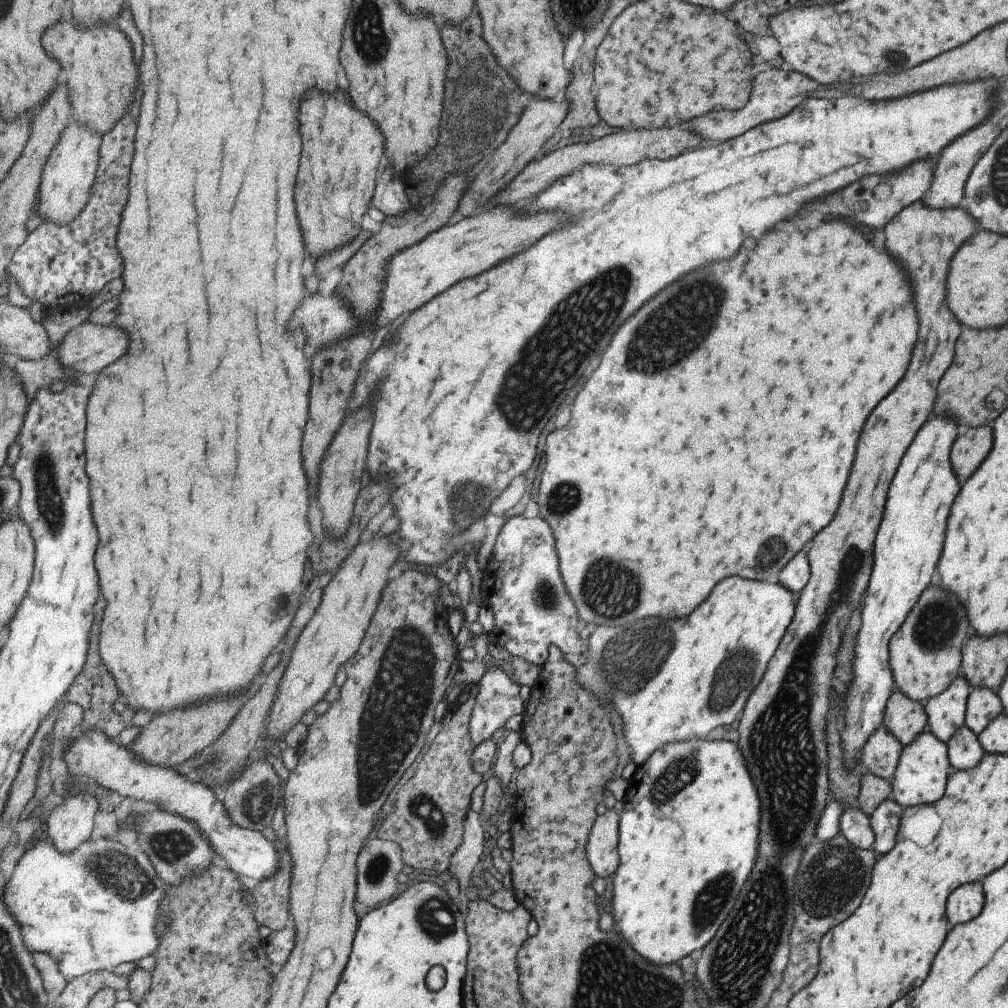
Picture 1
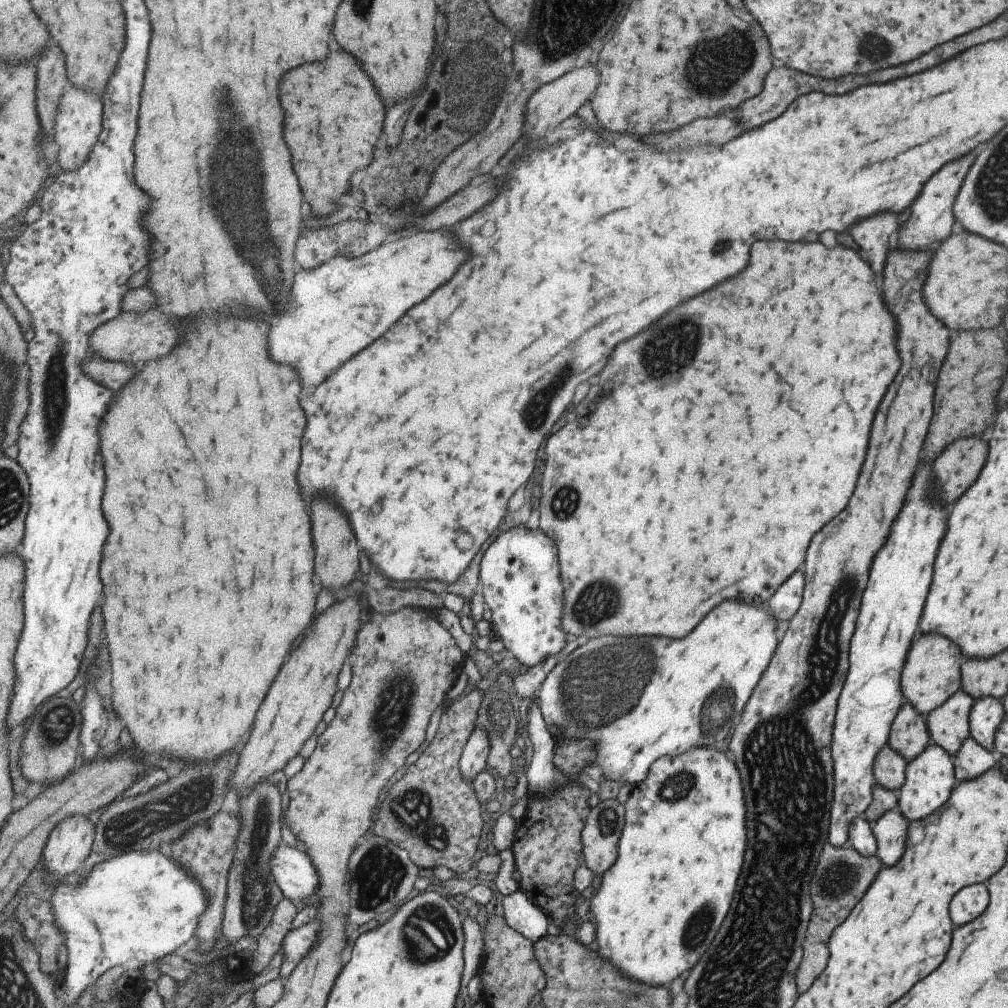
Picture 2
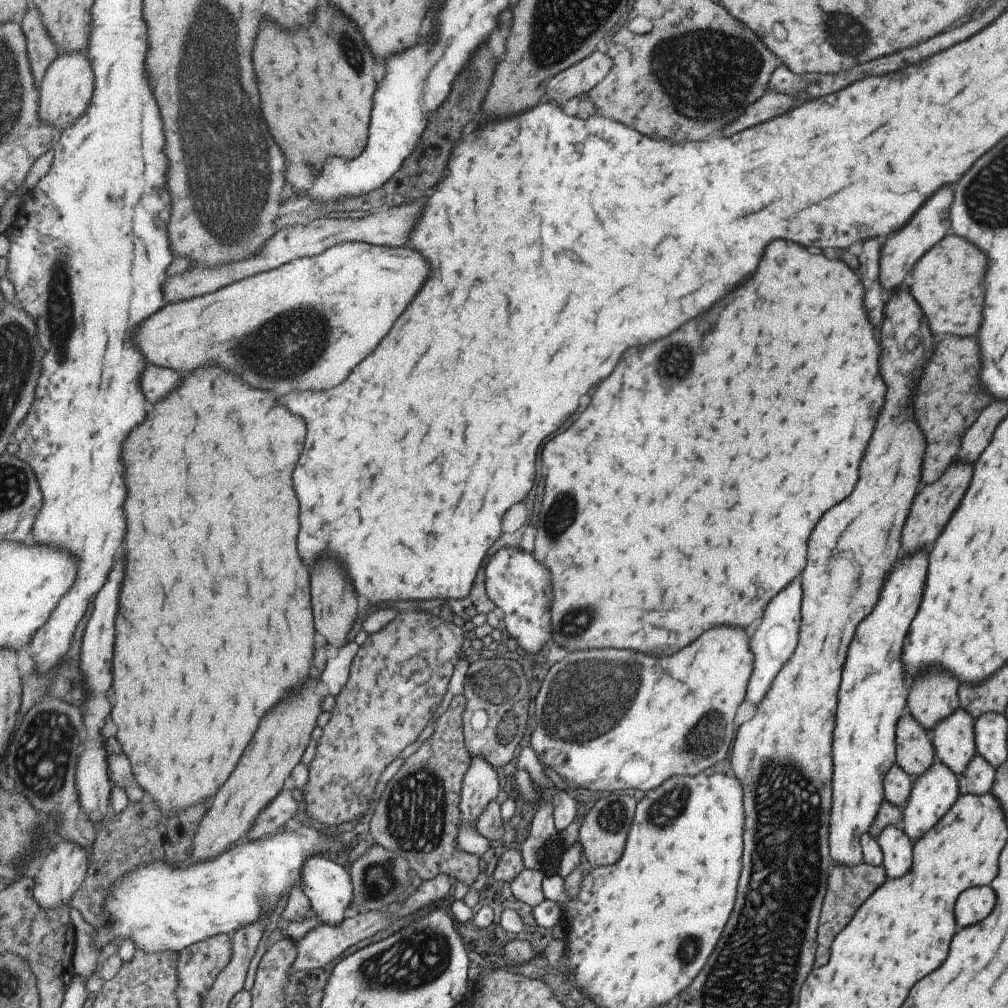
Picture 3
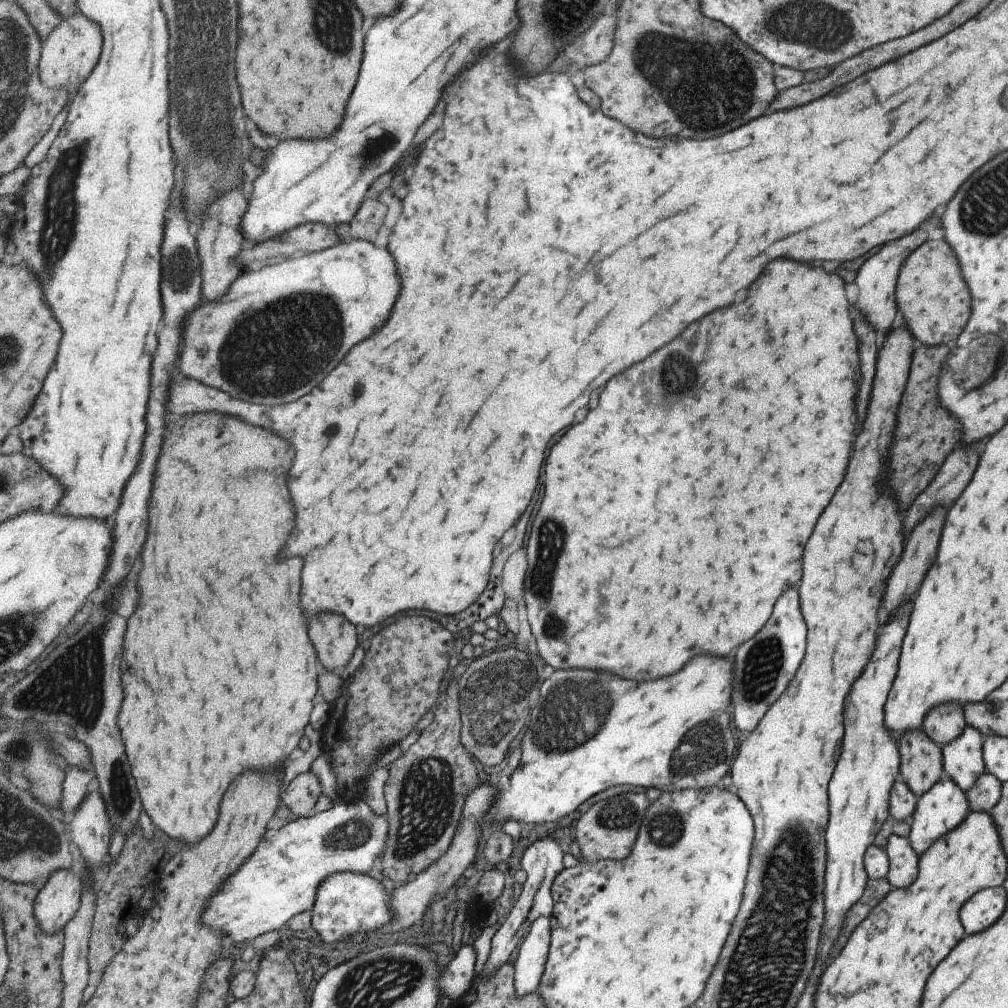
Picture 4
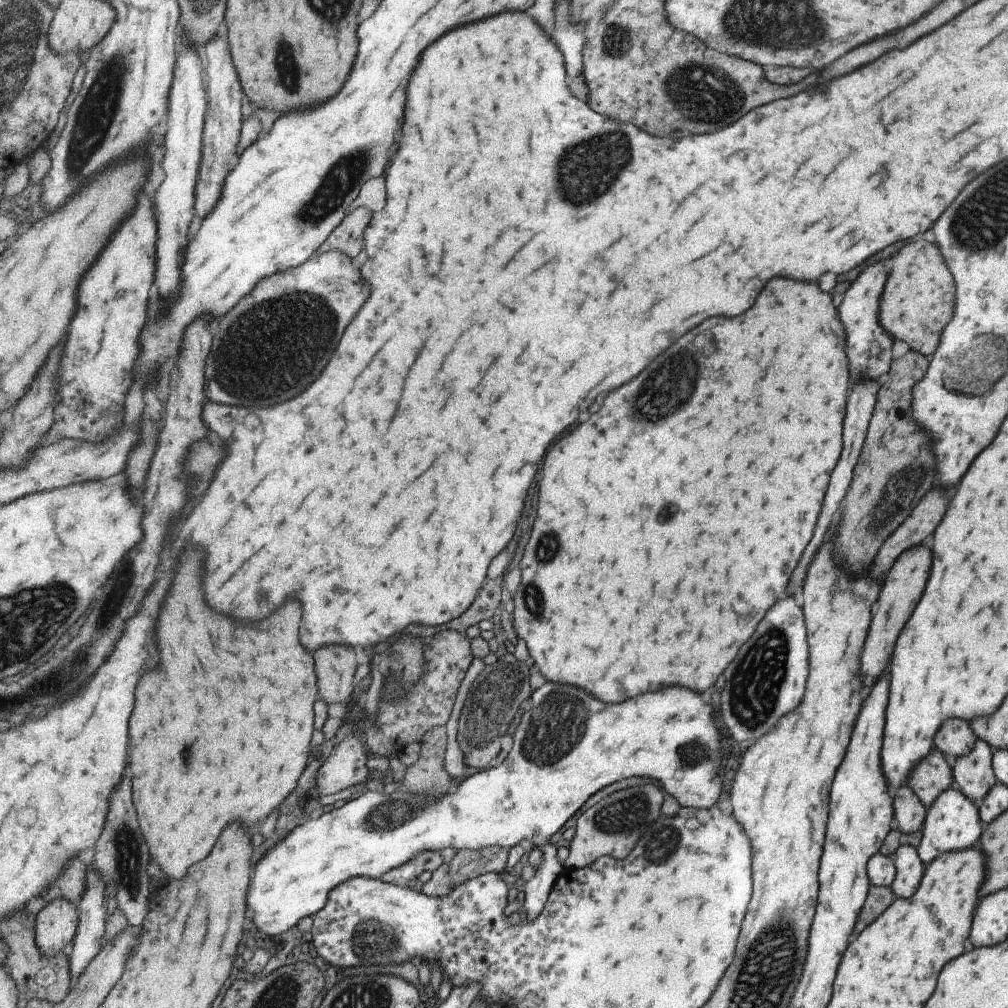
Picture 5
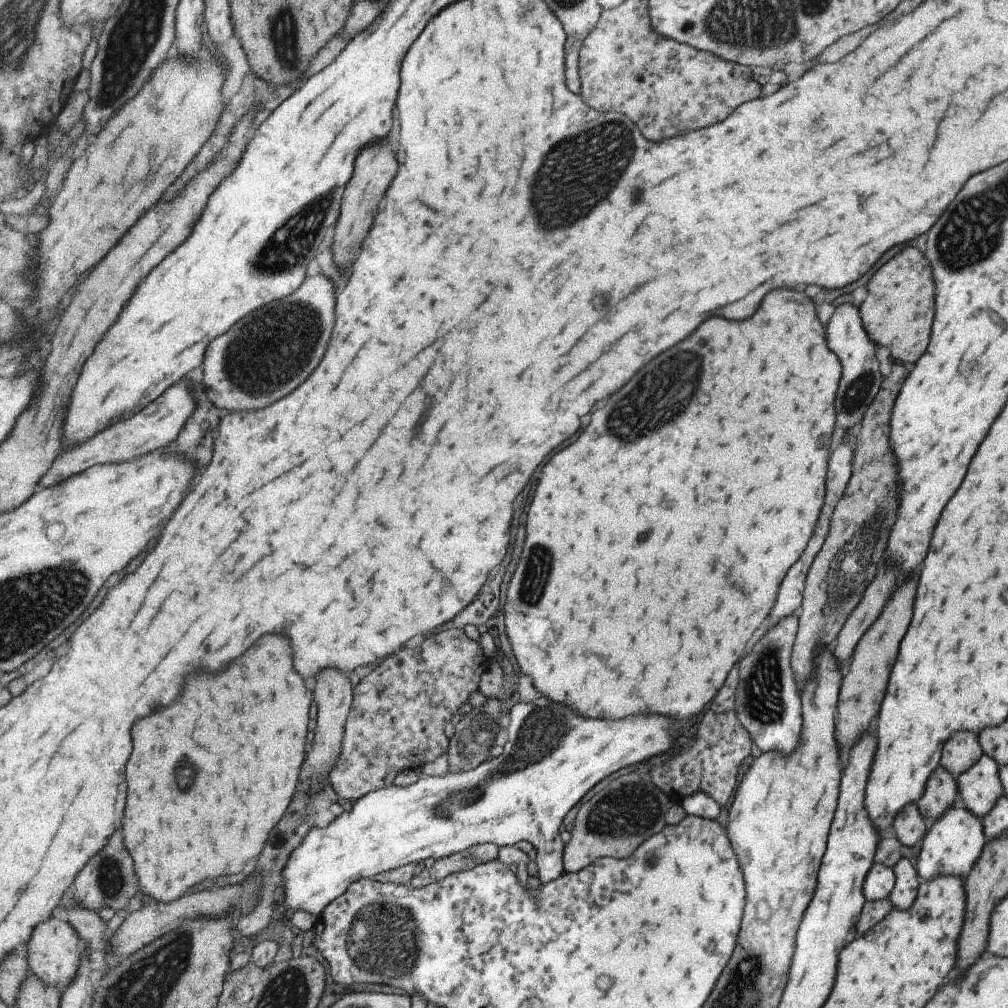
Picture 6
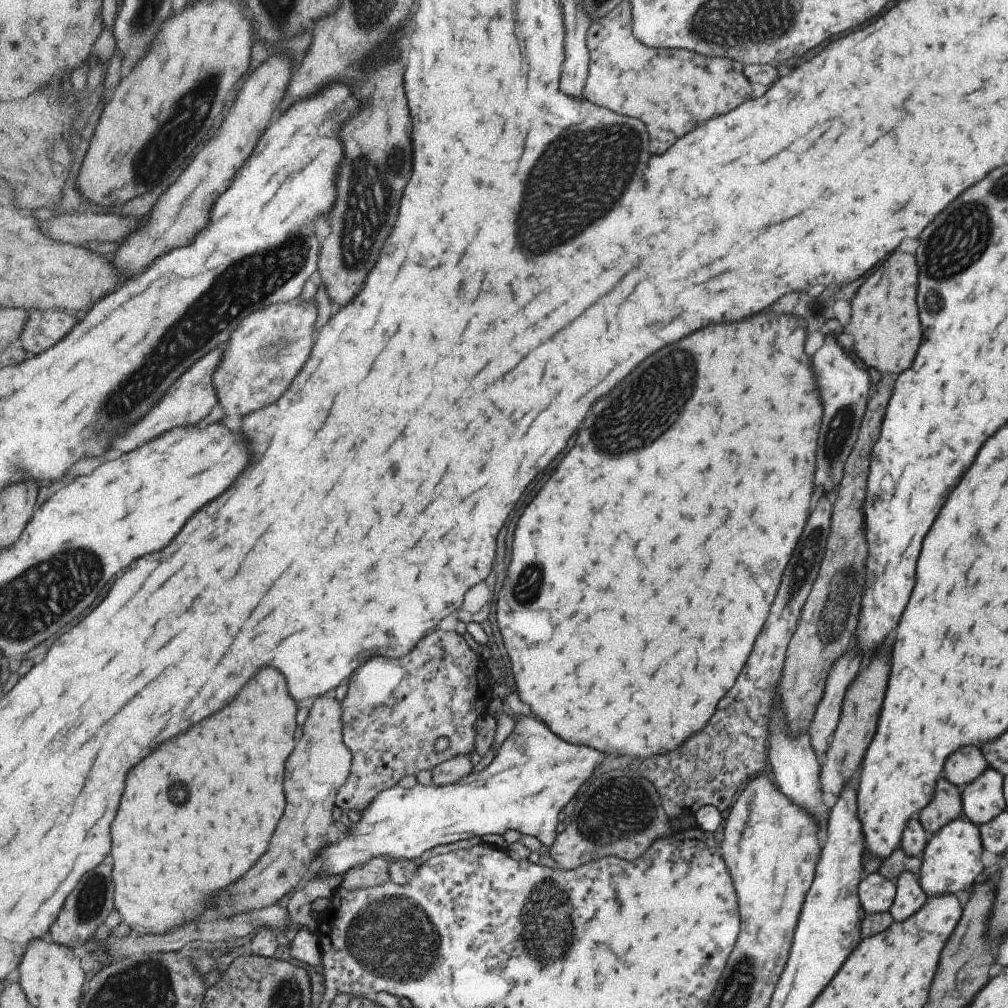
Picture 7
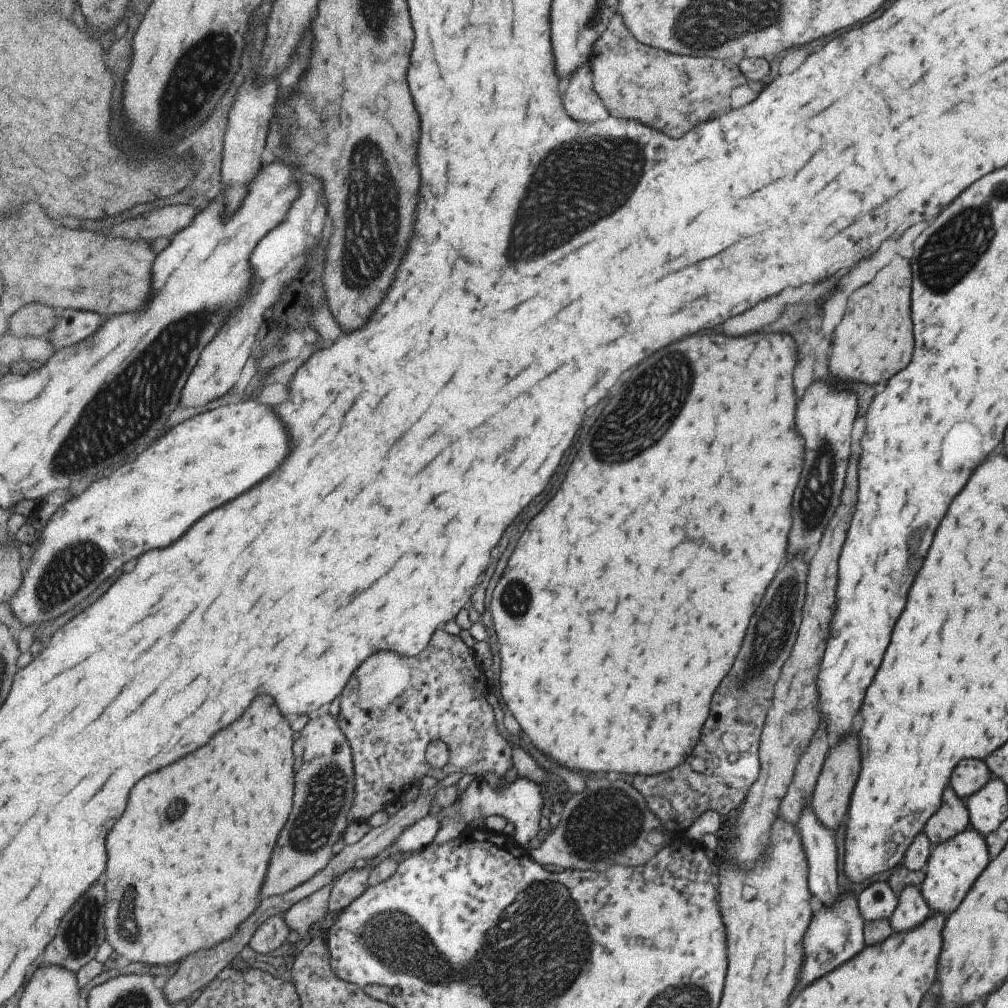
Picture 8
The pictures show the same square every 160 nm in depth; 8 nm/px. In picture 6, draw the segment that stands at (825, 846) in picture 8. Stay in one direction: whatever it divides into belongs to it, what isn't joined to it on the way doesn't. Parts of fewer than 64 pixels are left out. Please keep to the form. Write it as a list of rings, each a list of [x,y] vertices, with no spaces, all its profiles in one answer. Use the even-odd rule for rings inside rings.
[[[793,613],[783,616],[773,628],[765,628],[759,638],[749,640],[743,656],[737,662],[734,713],[758,752],[775,748],[787,754],[795,748],[800,737],[802,710],[794,672],[789,666],[797,629],[798,618]]]

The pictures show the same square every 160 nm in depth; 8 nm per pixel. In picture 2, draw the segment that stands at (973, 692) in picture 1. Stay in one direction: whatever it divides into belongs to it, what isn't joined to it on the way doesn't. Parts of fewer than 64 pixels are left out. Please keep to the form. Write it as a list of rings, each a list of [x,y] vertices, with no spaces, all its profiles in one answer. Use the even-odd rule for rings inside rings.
[[[992,696],[975,699],[968,716],[969,737],[981,748],[992,750],[997,726],[1004,717],[1002,701]]]

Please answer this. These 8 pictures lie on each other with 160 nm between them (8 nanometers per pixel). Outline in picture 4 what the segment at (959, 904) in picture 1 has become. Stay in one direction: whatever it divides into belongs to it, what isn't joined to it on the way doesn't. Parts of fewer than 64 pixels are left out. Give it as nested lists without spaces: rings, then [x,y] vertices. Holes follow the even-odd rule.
[[[983,888],[975,892],[959,910],[959,922],[965,930],[965,934],[977,934],[997,916],[1001,916],[1005,908],[1005,892],[1003,888]]]

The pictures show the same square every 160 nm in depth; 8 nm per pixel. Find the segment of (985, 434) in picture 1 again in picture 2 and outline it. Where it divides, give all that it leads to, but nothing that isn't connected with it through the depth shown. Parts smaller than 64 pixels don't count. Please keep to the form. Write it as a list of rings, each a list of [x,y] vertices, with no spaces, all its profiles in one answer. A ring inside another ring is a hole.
[[[963,437],[947,445],[933,460],[933,474],[939,496],[945,502],[955,502],[969,484],[977,478],[981,464],[987,458],[987,442],[977,437]]]

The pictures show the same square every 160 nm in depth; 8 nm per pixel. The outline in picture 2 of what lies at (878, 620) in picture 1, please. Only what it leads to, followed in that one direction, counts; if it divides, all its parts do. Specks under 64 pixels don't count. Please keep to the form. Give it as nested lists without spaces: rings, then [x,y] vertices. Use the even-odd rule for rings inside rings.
[[[919,462],[911,486],[905,492],[905,500],[901,510],[897,512],[889,536],[885,538],[883,546],[877,550],[873,564],[869,568],[869,582],[861,598],[861,608],[855,624],[855,632],[849,642],[849,668],[843,680],[843,688],[837,700],[835,712],[835,726],[833,726],[833,740],[831,740],[831,758],[833,758],[833,800],[831,803],[831,818],[829,818],[826,841],[835,847],[842,847],[848,842],[848,824],[853,817],[863,815],[872,795],[875,784],[871,772],[874,754],[886,743],[890,724],[903,703],[901,694],[900,672],[909,648],[913,632],[917,633],[917,620],[921,616],[921,608],[925,602],[925,594],[931,582],[931,566],[937,552],[937,546],[945,532],[947,508],[943,502],[929,498],[933,492],[933,472],[929,462]]]

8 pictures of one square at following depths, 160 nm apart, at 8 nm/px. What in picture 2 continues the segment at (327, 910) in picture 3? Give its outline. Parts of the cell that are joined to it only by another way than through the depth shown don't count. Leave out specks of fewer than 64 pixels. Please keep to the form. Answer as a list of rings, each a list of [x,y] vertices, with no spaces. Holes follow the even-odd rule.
[[[281,843],[273,851],[270,865],[271,874],[285,897],[305,904],[315,898],[320,887],[320,873],[305,852]]]

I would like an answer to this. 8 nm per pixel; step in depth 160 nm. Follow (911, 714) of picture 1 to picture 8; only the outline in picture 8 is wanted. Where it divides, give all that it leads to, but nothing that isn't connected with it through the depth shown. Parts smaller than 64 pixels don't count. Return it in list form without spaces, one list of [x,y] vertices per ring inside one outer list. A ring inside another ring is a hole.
[[[951,788],[943,790],[939,810],[923,826],[923,832],[929,838],[931,846],[955,836],[969,826],[964,801]]]

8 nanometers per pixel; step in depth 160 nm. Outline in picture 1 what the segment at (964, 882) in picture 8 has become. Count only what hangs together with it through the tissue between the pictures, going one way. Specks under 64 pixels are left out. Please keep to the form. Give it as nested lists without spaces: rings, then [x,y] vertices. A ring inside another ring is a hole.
[[[923,730],[912,741],[909,741],[909,744],[902,746],[895,770],[889,778],[891,787],[889,798],[903,808],[931,804],[931,802],[941,798],[946,778],[951,772],[946,743],[939,740],[931,731]]]

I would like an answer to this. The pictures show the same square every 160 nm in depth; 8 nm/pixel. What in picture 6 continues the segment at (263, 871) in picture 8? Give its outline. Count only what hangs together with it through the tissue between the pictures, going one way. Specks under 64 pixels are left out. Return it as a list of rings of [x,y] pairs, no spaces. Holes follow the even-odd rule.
[[[281,634],[263,636],[249,650],[251,650],[249,654],[241,656],[241,660],[235,660],[219,676],[209,674],[209,672],[193,672],[193,676],[187,678],[183,694],[175,704],[145,716],[143,720],[137,722],[137,726],[133,730],[135,752],[133,752],[133,760],[129,762],[129,804],[127,804],[127,812],[125,812],[125,824],[123,824],[125,830],[123,832],[125,832],[127,850],[137,860],[136,869],[140,876],[140,892],[146,903],[175,900],[175,898],[181,898],[193,886],[197,886],[209,878],[215,880],[225,874],[237,874],[237,872],[245,870],[247,862],[261,854],[271,830],[283,820],[283,816],[287,814],[287,810],[293,802],[297,784],[301,780],[301,768],[307,760],[307,736],[309,736],[309,726],[311,726],[309,714],[311,714],[311,706],[313,706],[313,692],[307,688],[305,678],[295,670],[295,664],[293,664],[295,652],[291,648],[289,636],[281,636]],[[215,698],[217,698],[217,718],[221,722],[225,720],[227,730],[231,732],[227,736],[215,736]]]

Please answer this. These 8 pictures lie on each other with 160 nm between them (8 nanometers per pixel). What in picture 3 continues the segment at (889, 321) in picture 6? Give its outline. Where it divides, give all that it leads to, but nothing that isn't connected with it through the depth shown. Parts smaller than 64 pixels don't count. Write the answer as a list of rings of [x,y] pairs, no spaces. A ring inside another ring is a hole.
[[[945,236],[941,244],[933,246],[915,264],[911,274],[911,296],[927,319],[932,336],[941,334],[974,337],[981,324],[981,302],[983,302],[983,274],[985,254],[959,236]]]

